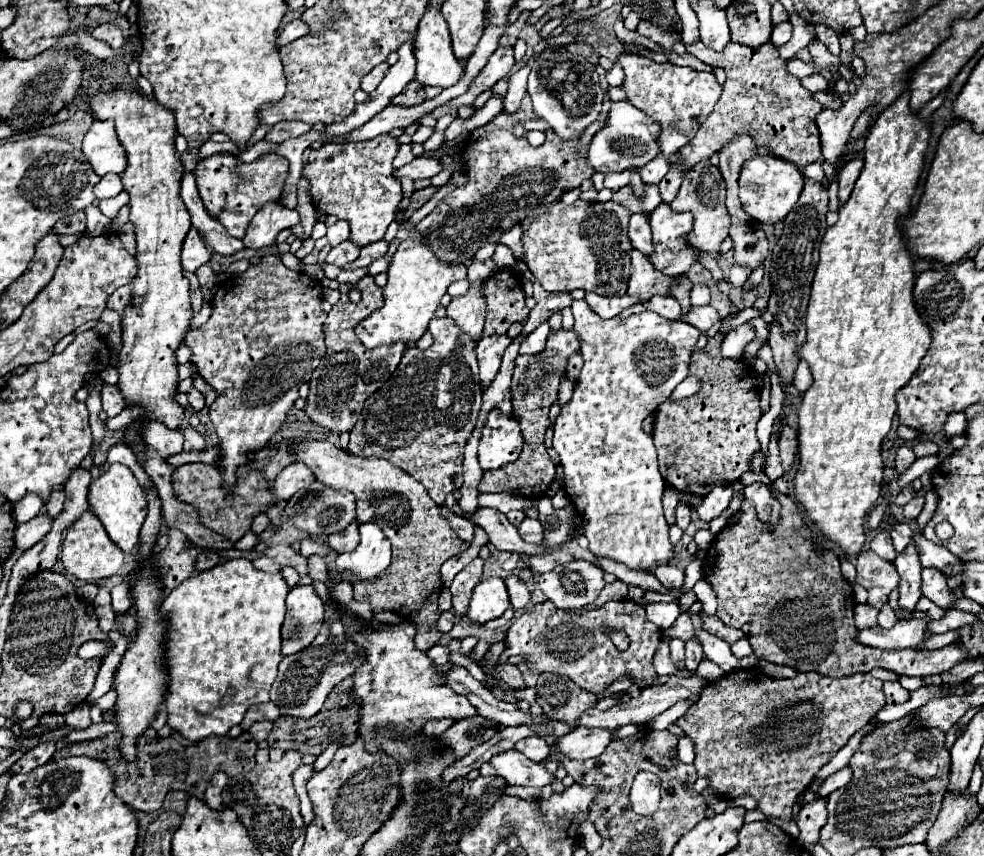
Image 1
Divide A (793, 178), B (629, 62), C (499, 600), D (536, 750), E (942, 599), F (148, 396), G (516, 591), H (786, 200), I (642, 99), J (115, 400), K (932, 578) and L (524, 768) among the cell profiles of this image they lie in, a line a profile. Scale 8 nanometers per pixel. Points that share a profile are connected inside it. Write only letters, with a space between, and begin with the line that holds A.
A H
B I
C
D
E K
F
G
J
L

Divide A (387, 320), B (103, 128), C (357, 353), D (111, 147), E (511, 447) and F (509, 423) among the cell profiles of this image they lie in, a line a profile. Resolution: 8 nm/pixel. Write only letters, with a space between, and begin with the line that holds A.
A
B D
C
E F

